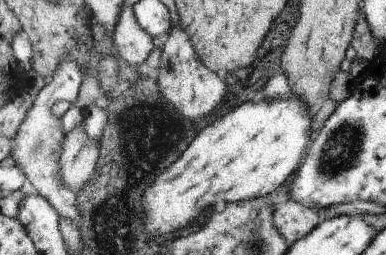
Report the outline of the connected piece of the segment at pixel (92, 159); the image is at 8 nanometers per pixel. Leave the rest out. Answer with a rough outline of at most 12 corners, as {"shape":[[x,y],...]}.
{"shape":[[82,123],[67,133],[61,167],[79,192],[96,174],[101,142]]}

